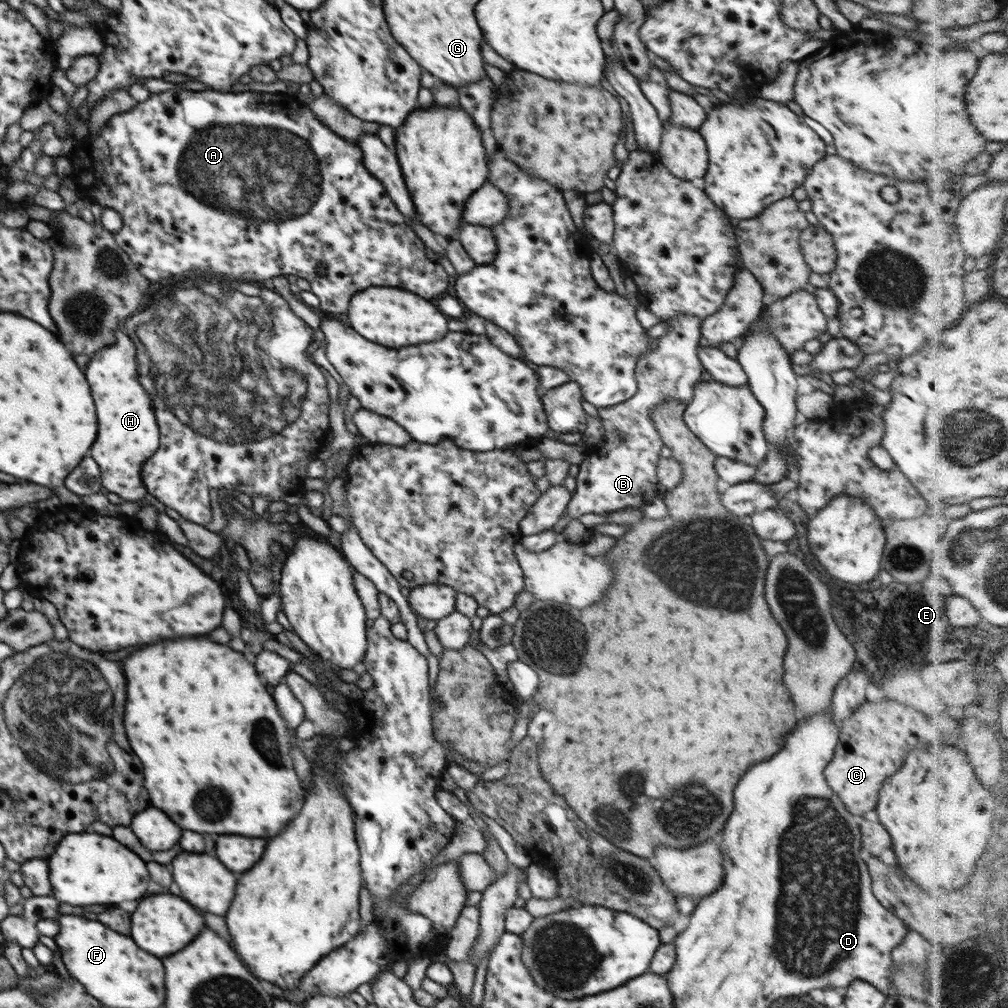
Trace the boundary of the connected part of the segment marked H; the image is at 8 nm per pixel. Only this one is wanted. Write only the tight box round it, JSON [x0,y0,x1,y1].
[86,329,160,502]

